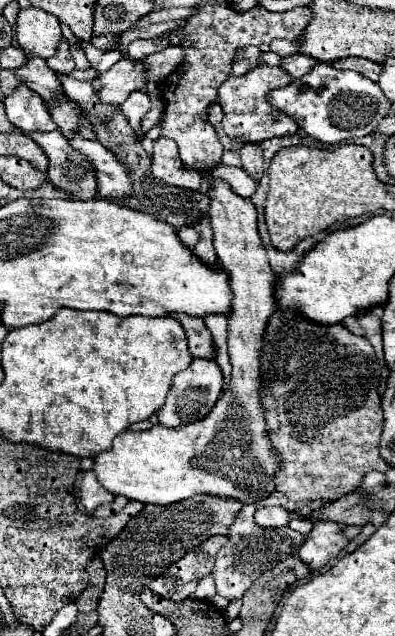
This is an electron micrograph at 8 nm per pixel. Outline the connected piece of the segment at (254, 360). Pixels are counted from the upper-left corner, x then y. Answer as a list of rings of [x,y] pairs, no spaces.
[[[217,182],[217,186],[209,190],[209,196],[215,252],[221,268],[229,274],[229,288],[233,292],[227,318],[233,366],[231,388],[217,400],[209,416],[189,424],[189,430],[161,424],[145,432],[125,430],[115,436],[111,450],[93,458],[93,472],[101,486],[115,496],[119,494],[143,504],[173,504],[205,492],[249,504],[261,502],[275,490],[273,472],[277,470],[277,460],[271,454],[261,398],[257,396],[263,330],[277,306],[275,276],[257,234],[257,210],[253,202],[237,196],[225,182]]]

